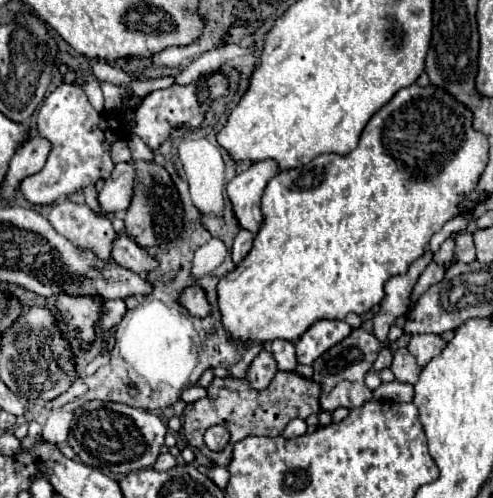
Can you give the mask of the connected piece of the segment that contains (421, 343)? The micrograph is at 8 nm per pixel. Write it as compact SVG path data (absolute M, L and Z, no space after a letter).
M423 334L423 336L413 336L411 338L411 342L409 342L409 352L417 358L417 362L419 362L419 366L423 368L423 366L427 366L427 362L431 360L431 358L435 358L441 350L443 350L443 346L445 346L447 342L441 338L441 336L429 336L429 334Z

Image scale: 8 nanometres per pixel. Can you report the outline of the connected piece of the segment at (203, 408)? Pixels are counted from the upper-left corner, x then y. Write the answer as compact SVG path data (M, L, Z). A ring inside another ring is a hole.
M277 372L273 382L265 390L255 390L247 380L239 380L239 378L231 378L231 376L213 378L207 388L207 396L201 398L199 402L195 402L193 406L189 406L185 422L183 422L183 432L185 432L185 438L191 448L201 450L201 454L205 454L217 466L227 468L227 464L233 458L233 446L237 442L241 442L243 438L247 438L247 436L275 438L281 434L281 430L287 426L289 420L307 416L307 412L317 414L319 410L321 410L319 384L313 380L301 378L295 372ZM215 424L221 424L231 432L231 440L225 446L225 450L221 450L221 452L207 450L207 446L203 442L205 430Z

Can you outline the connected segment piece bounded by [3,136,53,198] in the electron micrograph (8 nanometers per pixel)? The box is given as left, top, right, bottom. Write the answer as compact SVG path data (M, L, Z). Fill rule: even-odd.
M35 136L35 138L29 138L15 152L15 156L11 158L11 164L9 164L7 178L3 182L3 196L5 198L13 198L13 192L17 190L19 182L25 176L31 176L31 174L39 172L45 166L51 148L53 148L53 144L47 138Z

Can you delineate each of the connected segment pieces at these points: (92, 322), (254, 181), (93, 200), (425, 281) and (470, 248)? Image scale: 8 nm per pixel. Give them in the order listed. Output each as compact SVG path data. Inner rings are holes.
M59 296L55 304L65 328L69 332L75 332L75 336L81 340L83 346L89 346L93 342L99 306L101 300L97 298L75 298L75 296Z
M257 162L245 172L239 172L227 184L227 196L233 204L233 214L243 230L257 232L261 226L261 196L267 182L277 174L275 162Z
M95 184L85 186L85 188L83 188L83 194L85 194L85 202L87 202L87 206L91 206L95 212L101 212L99 202L97 202L97 188L95 188Z
M431 262L431 264L425 268L425 272L419 276L417 286L413 288L411 300L415 302L415 300L419 298L419 294L423 294L423 290L427 290L431 284L441 282L441 280L443 280L443 276L445 276L445 268L443 268L443 266L439 266L437 262Z
M463 230L455 238L455 260L471 264L475 260L475 246L473 246L473 234Z

